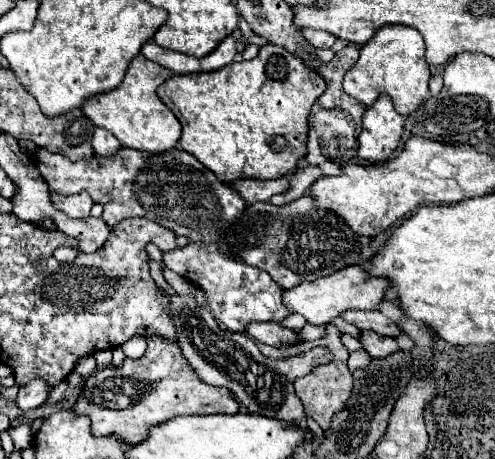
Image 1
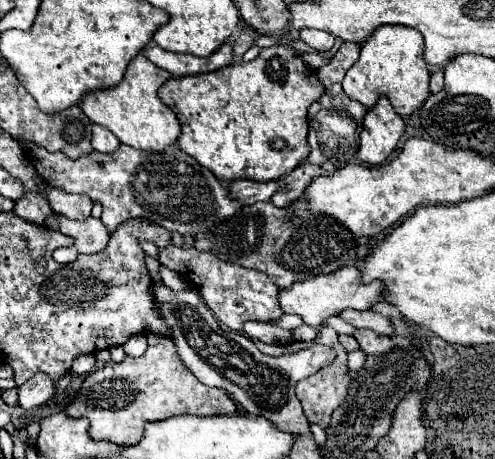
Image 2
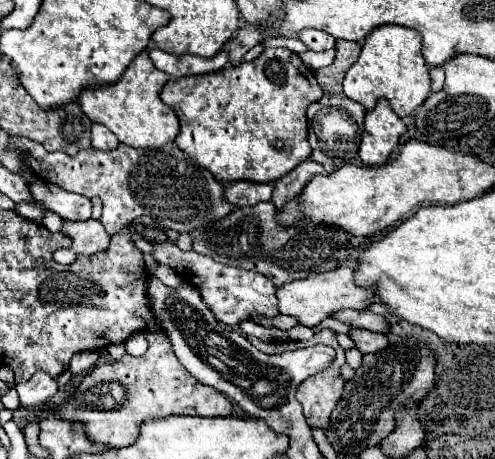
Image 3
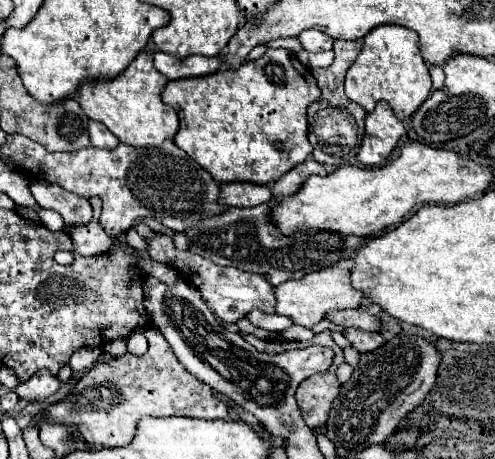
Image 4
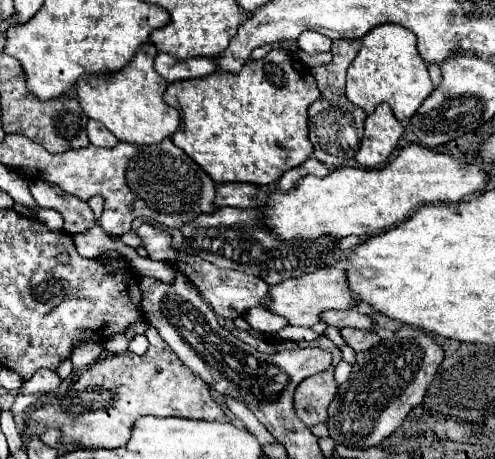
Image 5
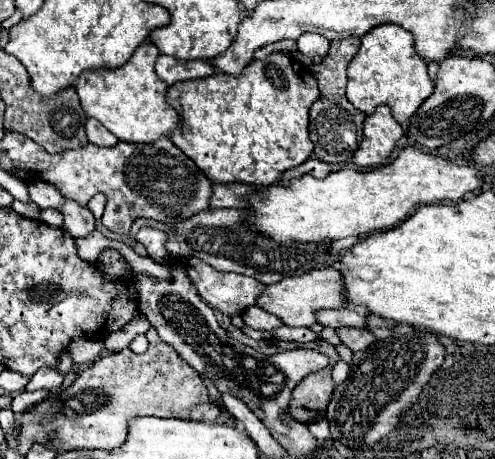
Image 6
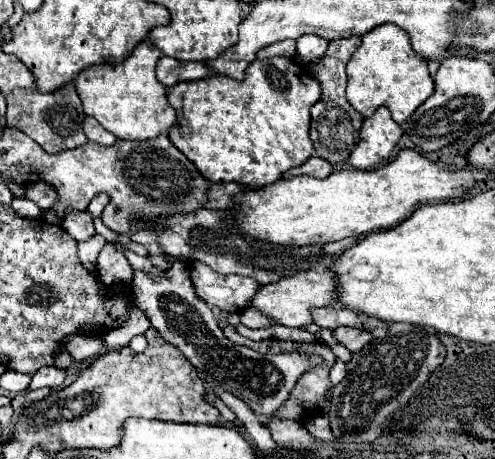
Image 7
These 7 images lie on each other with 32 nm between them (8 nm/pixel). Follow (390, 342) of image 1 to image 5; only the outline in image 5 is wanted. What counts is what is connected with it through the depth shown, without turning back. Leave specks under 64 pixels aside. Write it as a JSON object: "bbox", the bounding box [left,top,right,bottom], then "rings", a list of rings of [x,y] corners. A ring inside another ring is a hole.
{"bbox":[340,328,380,352],"rings":[[[342,328],[340,330],[344,342],[356,350],[356,352],[362,352],[362,350],[368,350],[372,348],[372,344],[376,346],[380,342],[380,338],[372,332],[372,330],[356,330],[356,328]]]}

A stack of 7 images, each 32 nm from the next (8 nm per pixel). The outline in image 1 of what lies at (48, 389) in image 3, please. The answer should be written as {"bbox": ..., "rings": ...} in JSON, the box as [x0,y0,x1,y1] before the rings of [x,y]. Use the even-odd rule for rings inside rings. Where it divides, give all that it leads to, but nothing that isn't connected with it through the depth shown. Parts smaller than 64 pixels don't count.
{"bbox":[16,380,50,410],"rings":[[[32,380],[32,384],[24,384],[18,390],[18,398],[16,398],[16,406],[22,410],[30,410],[30,408],[38,408],[42,406],[48,396],[50,396],[48,384],[44,384],[44,380]]]}

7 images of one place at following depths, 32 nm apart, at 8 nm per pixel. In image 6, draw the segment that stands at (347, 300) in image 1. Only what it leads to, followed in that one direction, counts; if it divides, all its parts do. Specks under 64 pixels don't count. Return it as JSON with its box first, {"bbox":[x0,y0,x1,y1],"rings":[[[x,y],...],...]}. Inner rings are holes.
{"bbox":[256,268,348,326],"rings":[[[336,268],[312,270],[312,272],[304,272],[300,276],[284,278],[278,284],[266,286],[258,298],[260,300],[256,300],[256,306],[260,306],[268,314],[280,318],[286,326],[312,326],[316,322],[316,316],[314,316],[316,310],[348,306],[346,296],[344,296],[342,276]]]}

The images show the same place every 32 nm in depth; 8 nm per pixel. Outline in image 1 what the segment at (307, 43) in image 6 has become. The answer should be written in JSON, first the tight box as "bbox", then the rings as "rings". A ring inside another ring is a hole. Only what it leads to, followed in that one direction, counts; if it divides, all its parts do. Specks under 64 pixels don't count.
{"bbox":[302,28,336,48],"rings":[[[302,28],[302,36],[304,36],[304,40],[308,40],[308,44],[314,46],[314,48],[332,48],[332,44],[336,42],[336,36],[332,36],[330,32],[322,32],[322,30]]]}

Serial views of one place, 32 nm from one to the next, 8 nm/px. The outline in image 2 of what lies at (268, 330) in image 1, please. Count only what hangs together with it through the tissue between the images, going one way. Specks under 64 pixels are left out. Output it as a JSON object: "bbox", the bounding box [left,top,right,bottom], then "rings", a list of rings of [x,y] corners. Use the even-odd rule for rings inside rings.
{"bbox":[242,322,292,344],"rings":[[[248,322],[244,324],[242,332],[250,338],[258,338],[266,344],[286,344],[292,340],[292,334],[288,330],[282,330],[280,326],[274,326],[270,322]]]}

